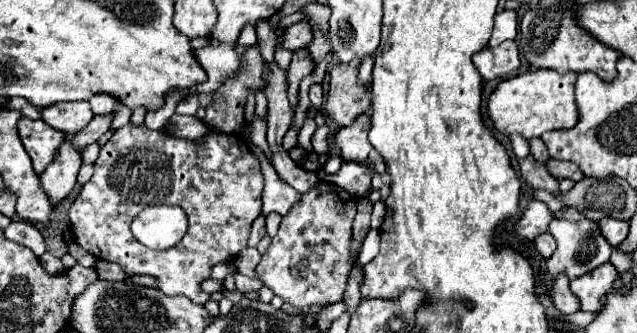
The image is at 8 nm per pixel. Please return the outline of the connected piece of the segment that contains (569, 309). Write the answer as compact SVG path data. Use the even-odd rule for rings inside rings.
M559 274L551 282L547 294L551 296L555 308L561 310L563 314L573 314L573 312L579 310L579 300L575 300L575 296L569 290L569 278L567 278L567 274Z

